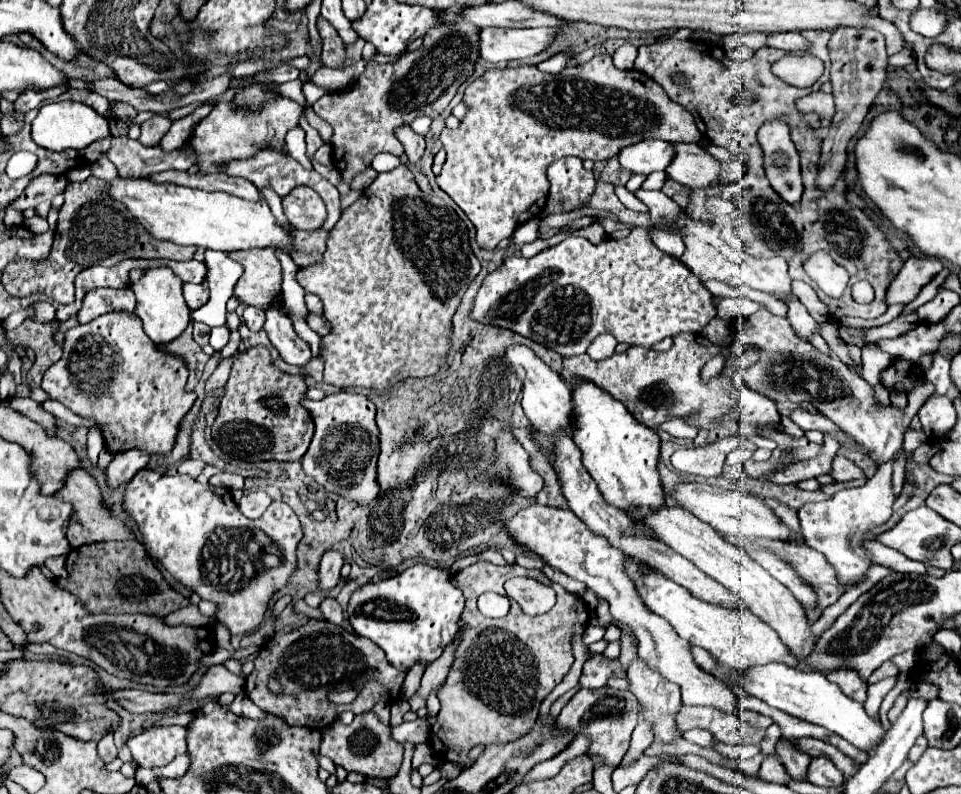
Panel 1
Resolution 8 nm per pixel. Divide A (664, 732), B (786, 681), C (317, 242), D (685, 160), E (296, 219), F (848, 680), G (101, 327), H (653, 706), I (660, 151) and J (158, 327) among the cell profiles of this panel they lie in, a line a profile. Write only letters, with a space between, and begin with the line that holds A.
A H
B
C
D
E
F
G
I
J

